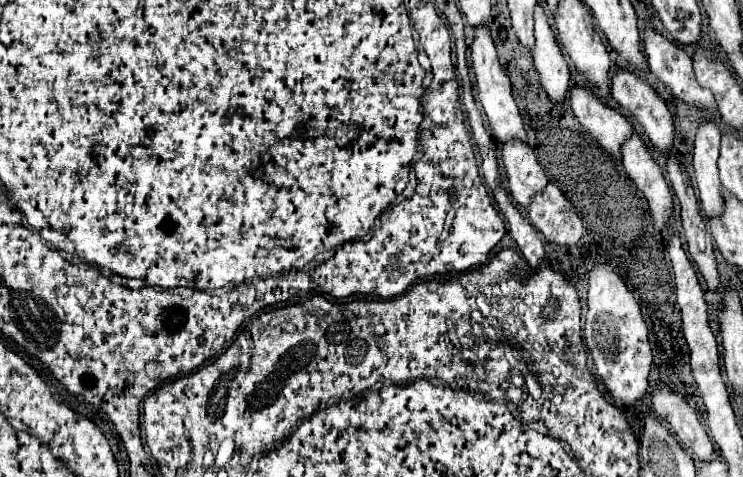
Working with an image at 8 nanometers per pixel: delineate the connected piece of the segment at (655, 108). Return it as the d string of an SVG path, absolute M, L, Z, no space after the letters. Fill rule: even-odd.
M617 67L615 73L613 73L613 79L611 79L611 93L615 97L615 101L627 109L635 123L639 123L639 127L645 131L645 135L649 137L649 141L663 153L667 153L671 149L671 143L673 143L673 119L671 119L671 111L667 107L667 103L663 101L663 97L655 91L655 87L647 81L643 81L639 75L635 75L633 71L629 69L623 69L623 67Z

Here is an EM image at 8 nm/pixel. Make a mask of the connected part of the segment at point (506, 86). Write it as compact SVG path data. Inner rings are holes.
M487 21L485 23L479 23L473 29L475 29L475 41L471 45L473 71L475 71L477 89L479 89L479 101L481 101L483 109L485 109L485 115L487 115L487 119L491 123L493 135L501 143L507 143L507 139L513 139L513 137L519 137L519 139L527 141L527 133L525 133L525 127L523 127L523 119L521 119L519 109L517 109L517 103L515 103L515 99L511 95L509 77L505 75L505 71L501 69L499 59L497 59L497 51L495 51L491 33L489 33L489 23Z

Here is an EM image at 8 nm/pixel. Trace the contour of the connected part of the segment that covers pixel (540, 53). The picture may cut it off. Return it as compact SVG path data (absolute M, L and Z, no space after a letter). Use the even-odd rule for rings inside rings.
M541 5L535 7L533 59L535 59L535 67L541 75L541 85L545 87L549 99L555 105L561 105L569 91L571 71L569 71L569 65L555 41L555 35L549 25L549 17Z

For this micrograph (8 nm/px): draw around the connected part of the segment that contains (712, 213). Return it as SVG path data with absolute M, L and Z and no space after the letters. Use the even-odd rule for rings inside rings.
M713 121L701 123L695 133L693 167L695 167L701 207L707 217L717 217L719 211L723 211L719 171L715 167L719 157L719 139L721 139L721 133Z

